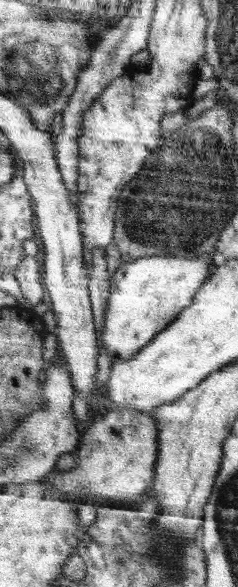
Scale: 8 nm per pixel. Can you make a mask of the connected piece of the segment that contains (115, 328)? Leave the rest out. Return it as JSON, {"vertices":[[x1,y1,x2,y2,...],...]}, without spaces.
{"vertices":[[205,253,199,257,145,257,133,263,121,263,113,287,105,319,103,341,111,359,133,359,141,353,161,331,173,325,179,315,193,305,201,287,221,265,221,257]]}

